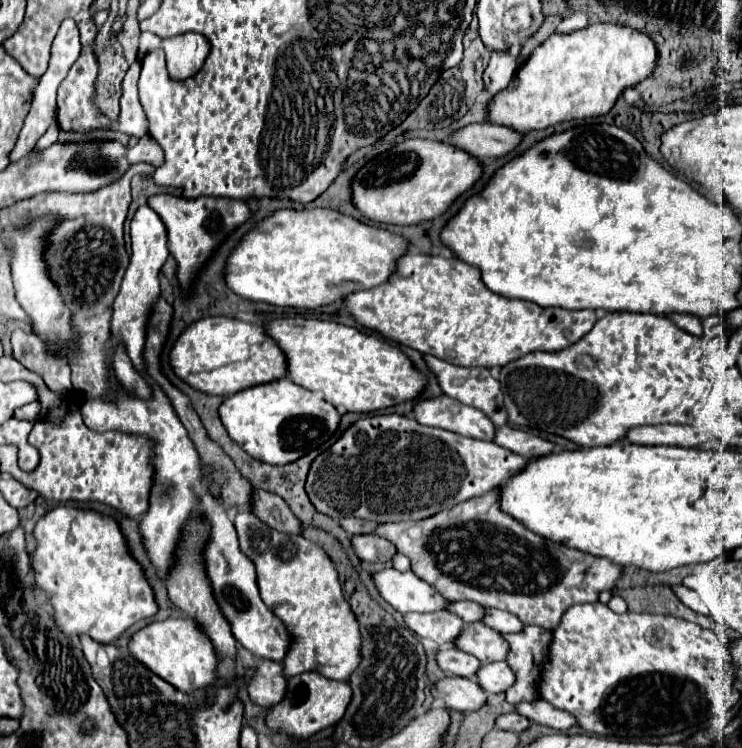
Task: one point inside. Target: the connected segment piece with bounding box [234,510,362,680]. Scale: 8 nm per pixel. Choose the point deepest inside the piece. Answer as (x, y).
(296, 577)

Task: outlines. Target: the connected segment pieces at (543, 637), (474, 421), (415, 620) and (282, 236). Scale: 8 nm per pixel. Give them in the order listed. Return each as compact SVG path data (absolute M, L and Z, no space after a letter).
M526 626L524 632L516 632L516 634L506 634L504 636L512 648L512 656L508 656L508 666L516 672L516 684L512 688L508 688L506 694L506 702L516 706L520 702L534 702L538 700L538 682L540 682L540 674L544 670L544 662L548 660L548 652L550 652L550 644L552 644L552 632L540 628L540 626Z
M450 396L416 402L414 418L420 424L444 428L468 438L478 438L478 440L494 440L494 434L496 434L496 426L490 422L486 414Z
M452 612L406 614L406 626L420 638L432 638L436 644L454 644L464 630L464 620Z
M302 208L302 210L278 210L250 230L236 246L226 264L226 284L238 294L254 302L268 302L274 306L292 308L318 308L344 300L358 290L376 288L394 274L396 260L408 252L408 238L358 222L352 216L340 214L328 208Z

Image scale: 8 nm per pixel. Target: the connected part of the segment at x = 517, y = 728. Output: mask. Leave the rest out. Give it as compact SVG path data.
M512 712L512 714L504 714L498 718L498 728L510 730L510 732L524 732L530 728L530 720L520 716L518 712Z

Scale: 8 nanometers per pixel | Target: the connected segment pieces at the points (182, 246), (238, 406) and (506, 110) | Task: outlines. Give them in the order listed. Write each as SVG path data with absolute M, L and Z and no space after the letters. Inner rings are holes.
M158 194L152 196L150 202L152 210L162 216L162 222L166 226L168 234L168 250L174 256L178 264L178 286L186 294L192 286L192 280L200 274L202 266L210 260L214 250L242 224L250 220L250 210L246 202L232 200L232 198L196 198L196 200L184 200L180 196L170 194Z
M280 378L262 386L252 386L226 398L220 406L220 418L230 434L250 456L266 464L290 464L320 444L328 442L340 424L340 412L328 404L320 392L306 390L290 378Z
M590 24L588 28L570 34L552 34L544 44L540 44L532 52L528 62L516 72L510 86L490 100L490 122L510 126L518 132L530 132L530 130L544 130L560 122L604 116L614 108L618 96L626 88L632 88L638 82L652 76L656 62L658 50L650 40L650 36L632 30L628 26Z

